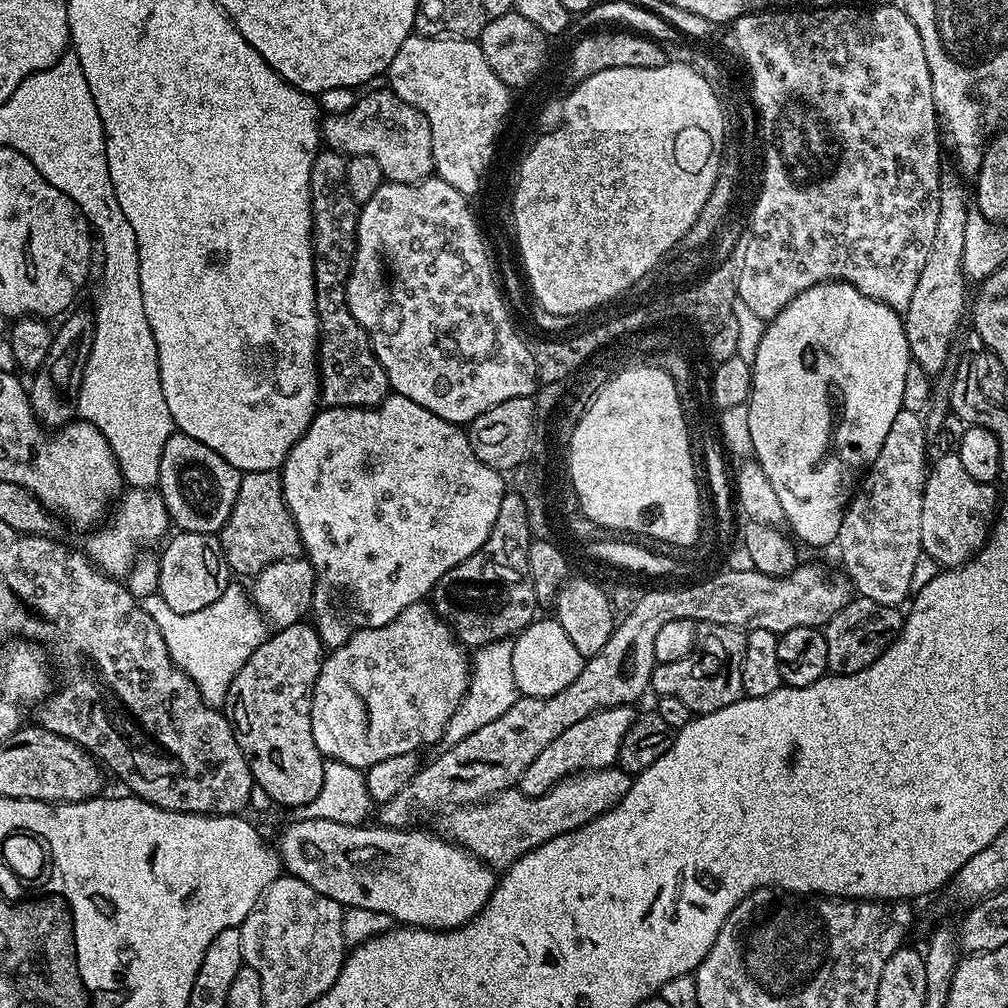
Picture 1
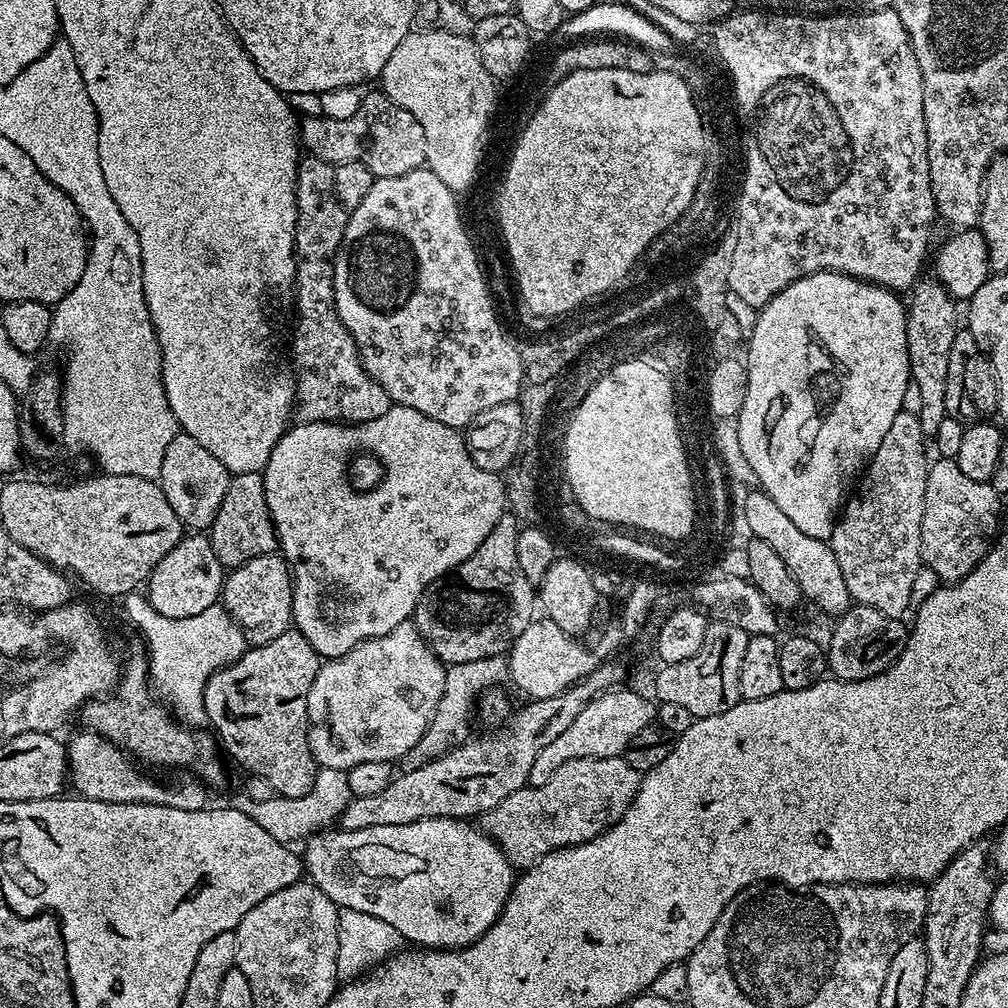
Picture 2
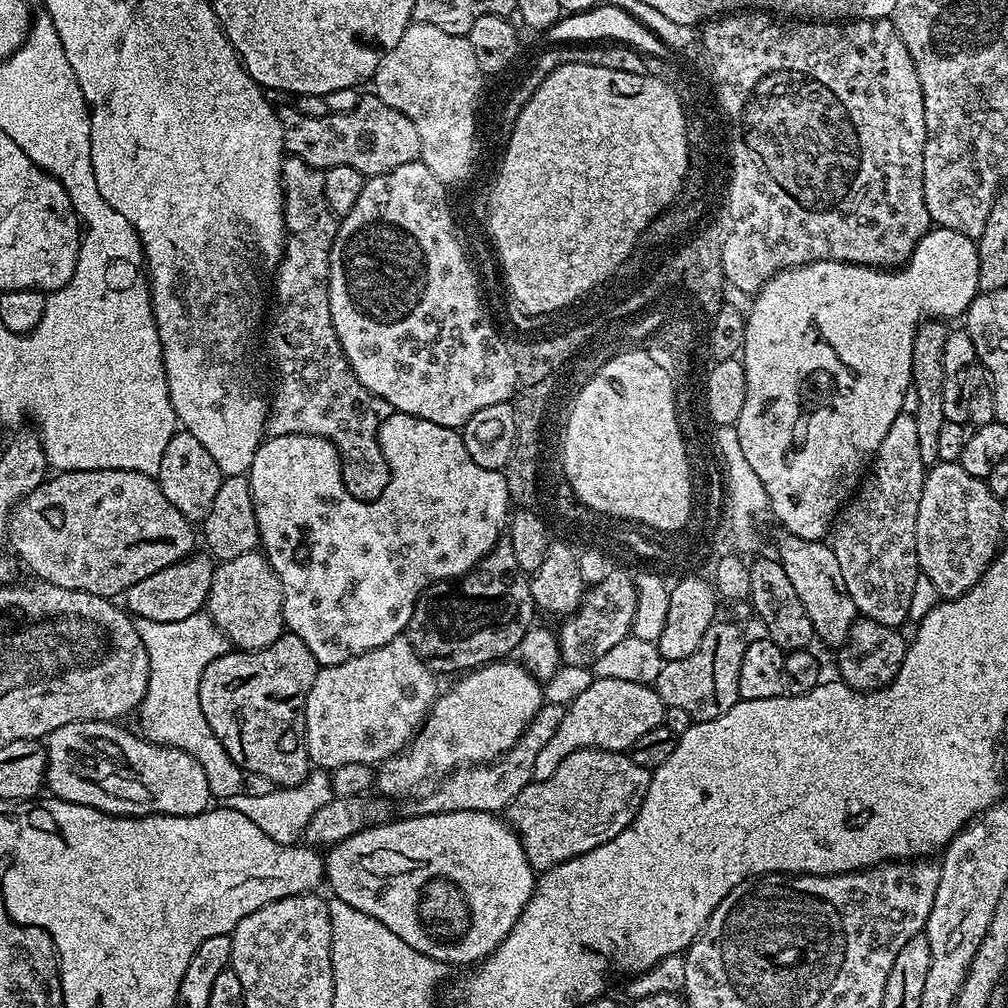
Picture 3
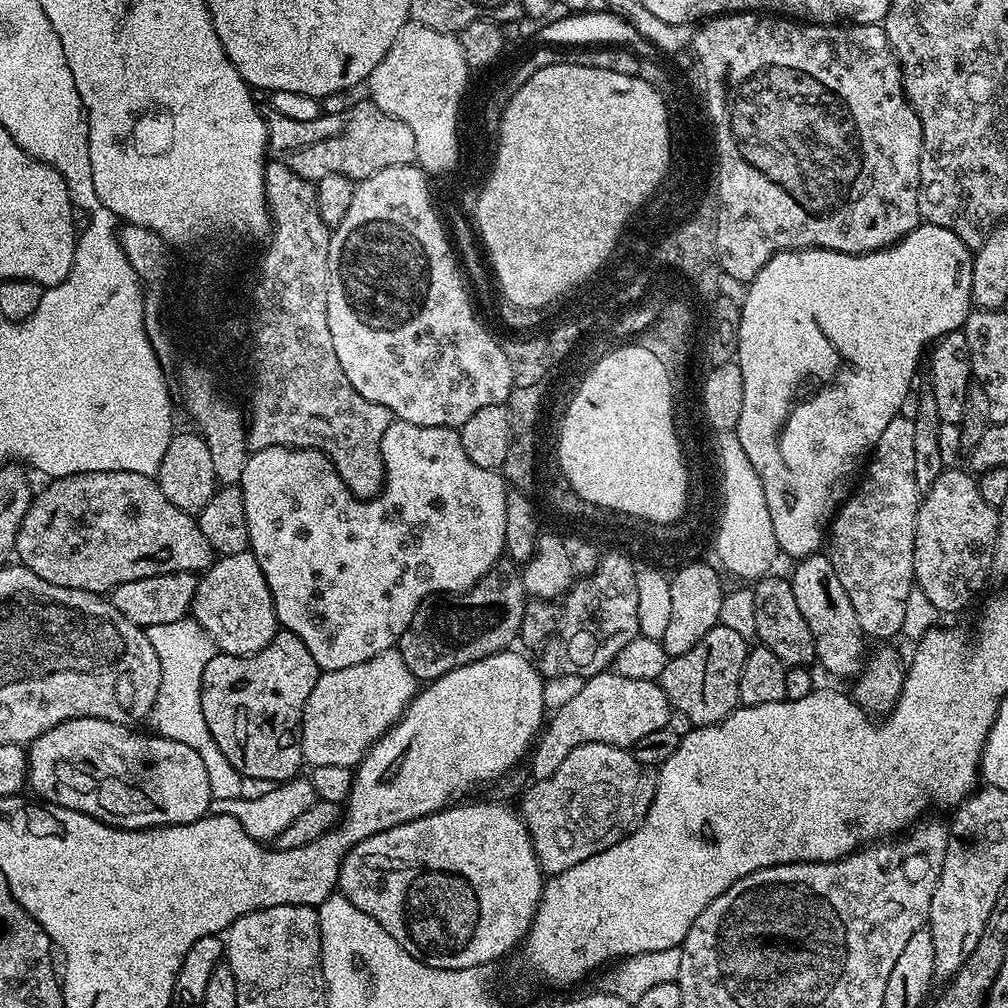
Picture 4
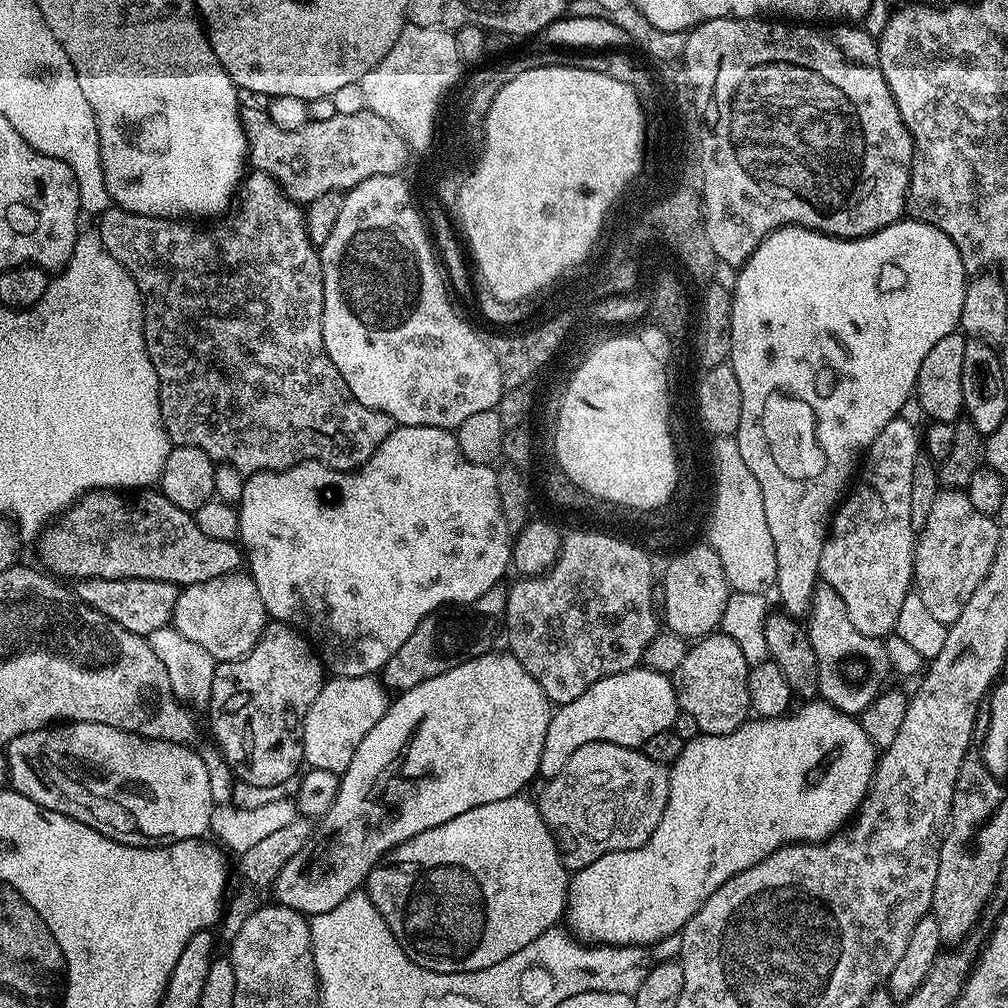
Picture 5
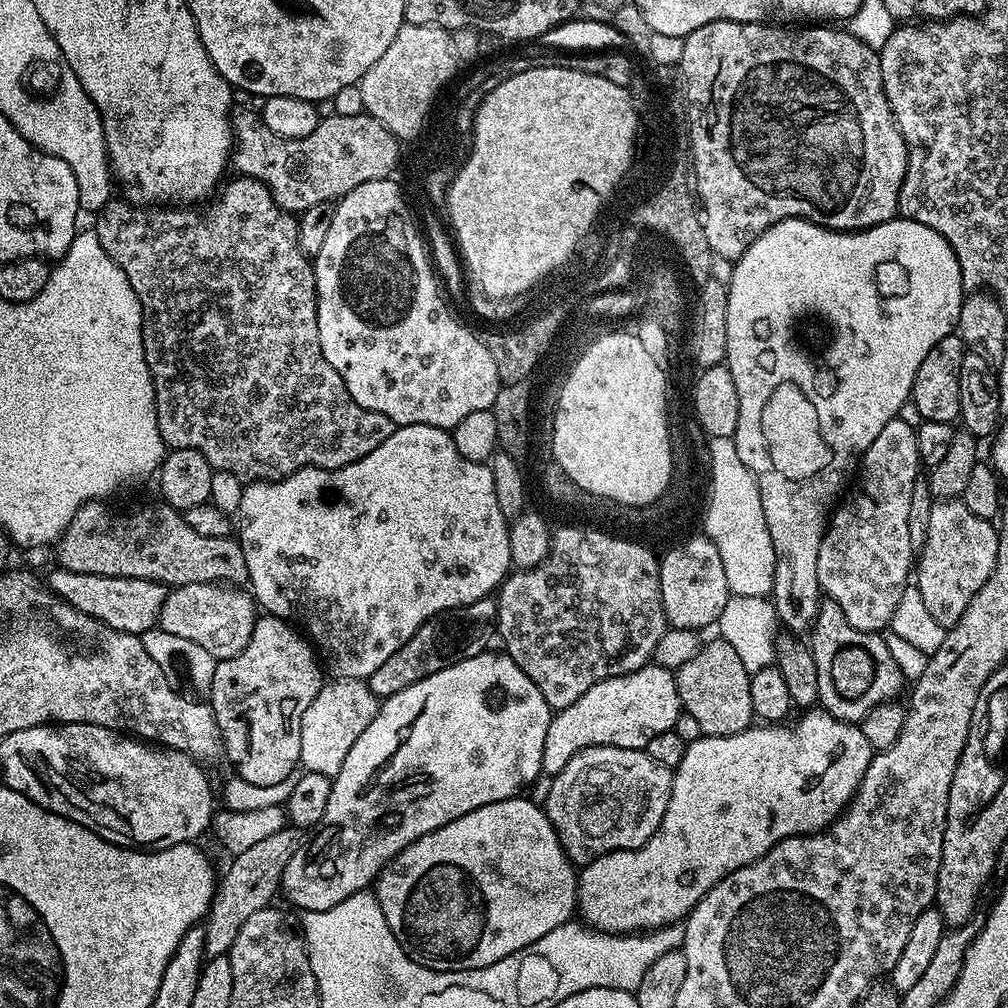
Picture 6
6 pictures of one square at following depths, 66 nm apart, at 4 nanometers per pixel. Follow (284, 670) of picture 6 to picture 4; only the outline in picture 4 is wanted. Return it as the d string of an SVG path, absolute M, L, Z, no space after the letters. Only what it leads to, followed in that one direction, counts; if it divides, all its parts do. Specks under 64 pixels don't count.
M283 630L277 631L275 638L252 656L217 654L210 658L210 662L206 662L206 670L202 670L202 686L200 687L202 714L206 714L206 726L212 735L211 743L216 744L217 750L228 759L229 766L238 772L237 774L241 777L249 776L250 778L266 779L271 782L287 782L299 773L296 771L300 767L305 767L306 761L302 750L302 742L300 741L300 723L304 721L306 698L310 698L310 690L314 690L320 674L321 670L314 662L314 654L310 654L310 650L306 650L306 642L302 642L302 638L298 638L292 632Z

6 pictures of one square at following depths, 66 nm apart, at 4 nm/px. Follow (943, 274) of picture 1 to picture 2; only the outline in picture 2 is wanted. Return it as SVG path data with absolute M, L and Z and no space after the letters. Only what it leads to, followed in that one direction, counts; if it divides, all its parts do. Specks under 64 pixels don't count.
M921 279L911 289L912 304L910 300L906 308L908 314L908 321L906 322L906 350L908 351L908 375L910 381L919 387L922 397L922 410L919 414L920 425L925 437L935 438L938 434L938 425L948 415L948 411L946 410L946 378L948 377L950 366L954 362L952 347L956 344L956 335L962 332L962 312L961 309L960 312L956 309L958 307L957 301L944 284L939 279L931 279Z

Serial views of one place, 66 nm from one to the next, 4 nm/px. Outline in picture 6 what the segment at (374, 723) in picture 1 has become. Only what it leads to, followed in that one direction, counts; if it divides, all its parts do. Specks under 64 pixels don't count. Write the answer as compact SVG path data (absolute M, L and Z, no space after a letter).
M329 679L318 690L314 702L306 706L306 714L302 714L302 750L300 764L304 772L334 777L342 770L342 762L346 762L346 754L350 754L350 746L362 738L362 730L370 726L370 722L378 711L378 698L363 680Z

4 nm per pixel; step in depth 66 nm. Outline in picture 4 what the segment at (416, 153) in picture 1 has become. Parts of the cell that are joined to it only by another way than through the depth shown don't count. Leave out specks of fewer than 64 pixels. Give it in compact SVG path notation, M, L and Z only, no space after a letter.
M368 98L345 112L332 112L313 120L295 120L276 112L267 117L266 123L271 159L290 166L303 180L315 182L326 178L326 174L342 174L359 182L370 178L370 174L378 174L378 170L386 170L386 166L411 164L416 158L410 126L386 114Z

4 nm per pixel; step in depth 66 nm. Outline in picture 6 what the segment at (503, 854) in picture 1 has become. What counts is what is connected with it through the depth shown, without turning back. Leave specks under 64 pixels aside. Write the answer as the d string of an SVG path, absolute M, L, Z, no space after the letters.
M603 744L590 746L574 754L574 758L570 758L570 762L566 762L566 766L562 766L562 770L552 776L550 794L546 794L542 805L573 865L583 866L602 858L608 852L621 852L644 845L658 830L666 814L672 789L672 773L673 769L654 762L647 751L638 748Z

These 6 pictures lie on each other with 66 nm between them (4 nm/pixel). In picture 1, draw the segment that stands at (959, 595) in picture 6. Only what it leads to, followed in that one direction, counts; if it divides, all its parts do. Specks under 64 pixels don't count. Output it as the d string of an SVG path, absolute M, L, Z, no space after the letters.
M940 454L931 461L922 494L923 555L934 558L941 569L956 568L980 553L992 532L998 515L996 488L974 482L962 467L962 458L955 454Z

